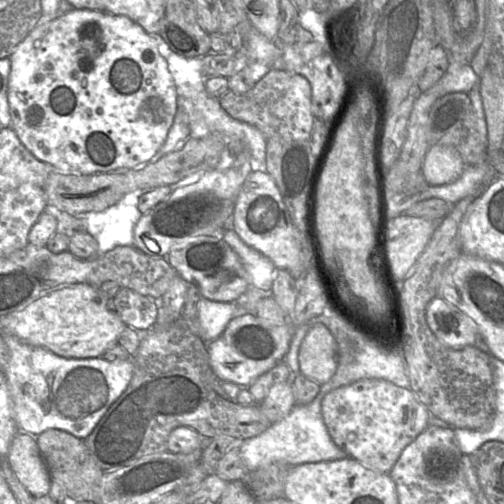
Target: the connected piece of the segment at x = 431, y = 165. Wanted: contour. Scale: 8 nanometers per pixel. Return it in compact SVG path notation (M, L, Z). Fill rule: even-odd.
M436 144L429 147L422 174L430 186L451 183L460 177L465 163L460 153L452 146Z

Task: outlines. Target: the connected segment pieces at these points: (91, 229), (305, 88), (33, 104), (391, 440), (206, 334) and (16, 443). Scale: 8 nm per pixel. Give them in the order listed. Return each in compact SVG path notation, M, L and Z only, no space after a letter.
M133 191L126 194L115 205L103 212L85 212L74 216L57 209L47 209L57 220L56 232L70 237L72 234L85 231L97 242L98 254L104 254L119 246L133 246L133 231L142 216L138 202L144 191Z
M281 66L272 67L248 92L242 95L227 91L219 98L221 107L232 118L249 124L259 129L266 140L273 136L281 136L285 140L309 141L315 117L312 114L311 85L306 77L292 71L288 71Z
M74 8L59 14L48 22L40 22L18 44L10 55L11 71L8 80L8 104L11 116L11 129L21 143L41 162L53 166L55 173L67 175L93 175L113 172L118 169L140 168L157 153L164 144L173 124L178 95L174 79L166 60L158 51L155 40L138 23L124 15L109 14L92 9Z
M362 379L328 392L321 401L321 414L332 441L347 457L385 473L390 472L402 451L427 428L430 416L411 389L382 379Z
M202 297L198 303L196 320L200 338L209 343L221 336L227 324L248 312L233 302L216 302Z
M19 432L11 443L6 460L30 495L35 498L49 494L51 478L37 446L36 437Z

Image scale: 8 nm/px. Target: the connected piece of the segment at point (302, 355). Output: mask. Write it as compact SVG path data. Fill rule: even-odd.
M321 323L313 325L303 338L298 351L299 373L323 385L338 366L338 344Z

